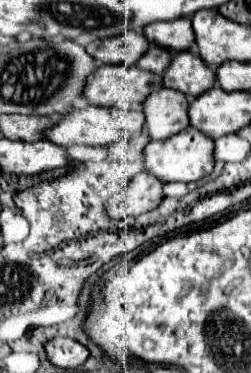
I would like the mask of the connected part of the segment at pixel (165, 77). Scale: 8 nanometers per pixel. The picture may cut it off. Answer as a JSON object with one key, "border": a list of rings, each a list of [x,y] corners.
{"border":[[[192,51],[172,53],[168,69],[162,73],[162,85],[184,93],[188,99],[202,95],[216,81],[216,73]]]}

